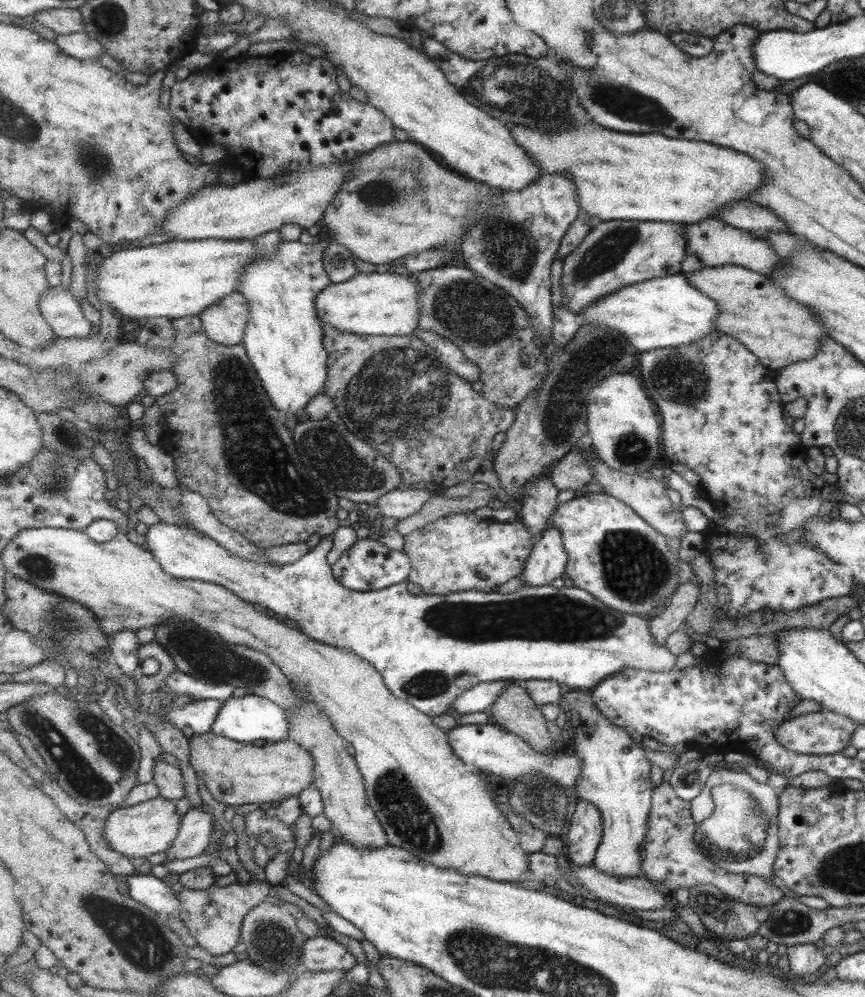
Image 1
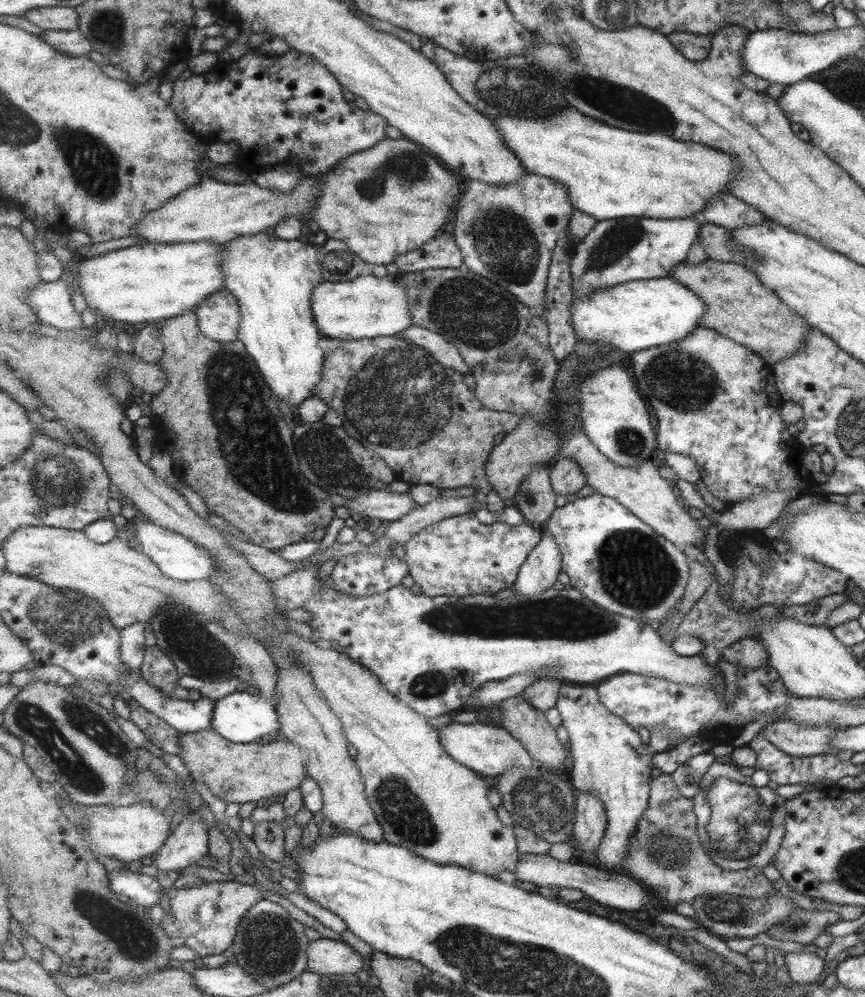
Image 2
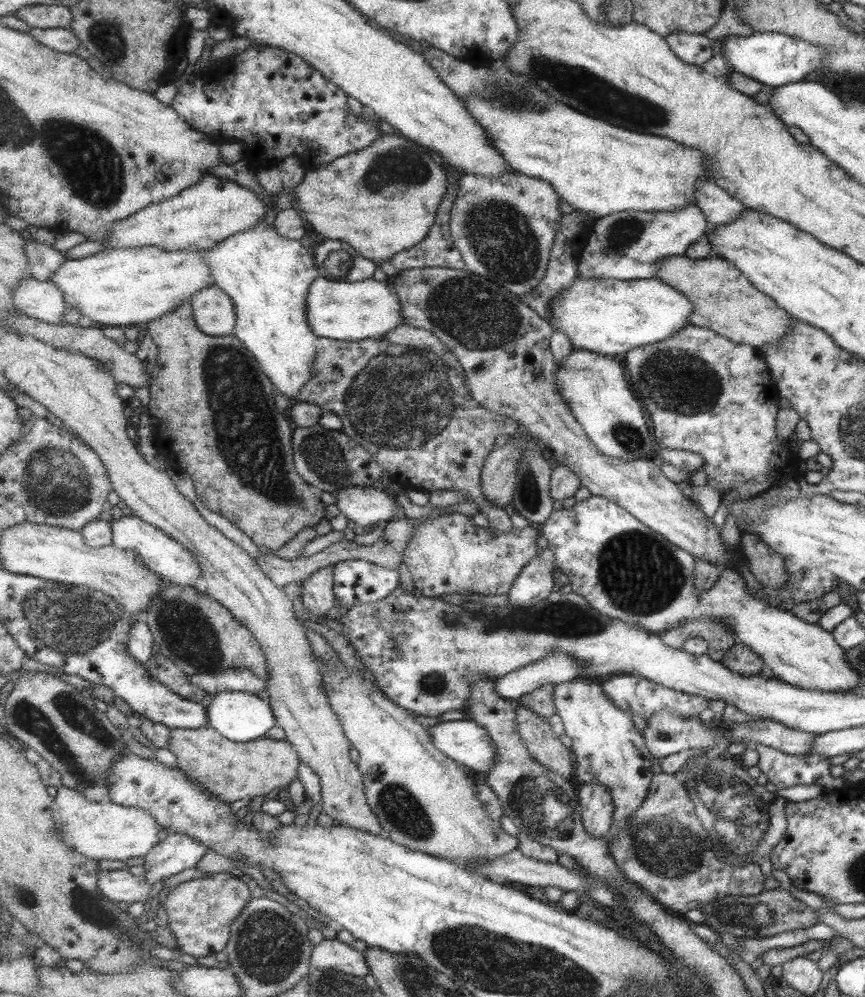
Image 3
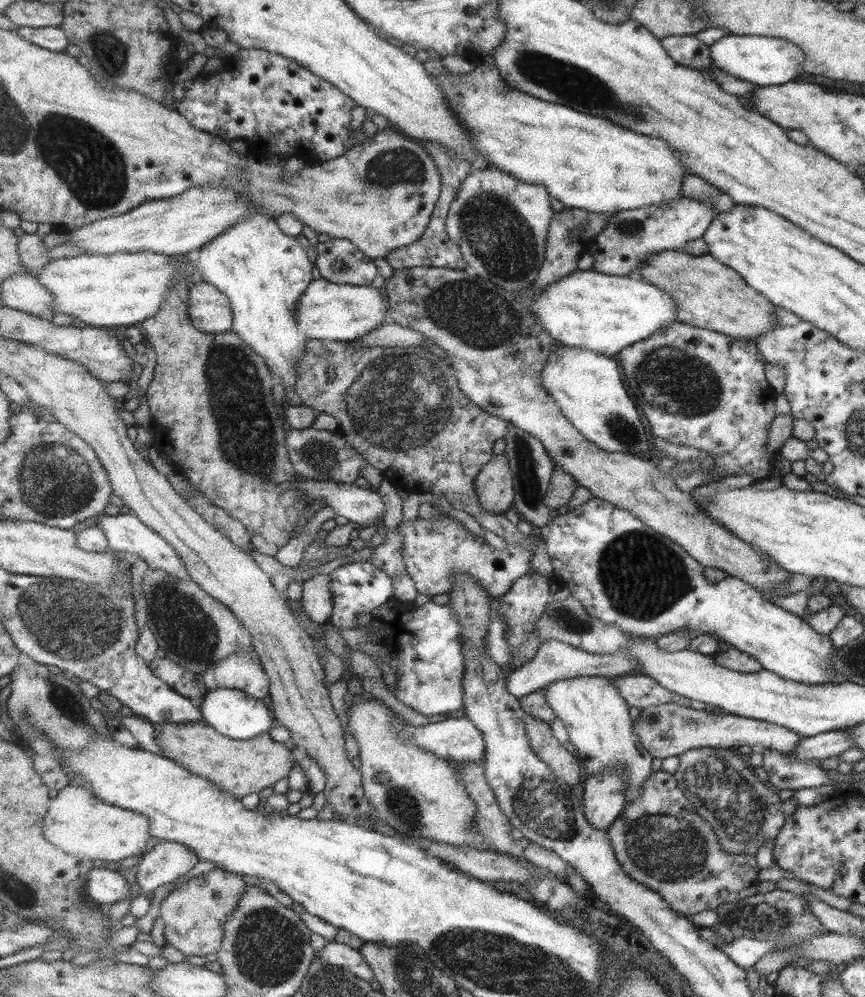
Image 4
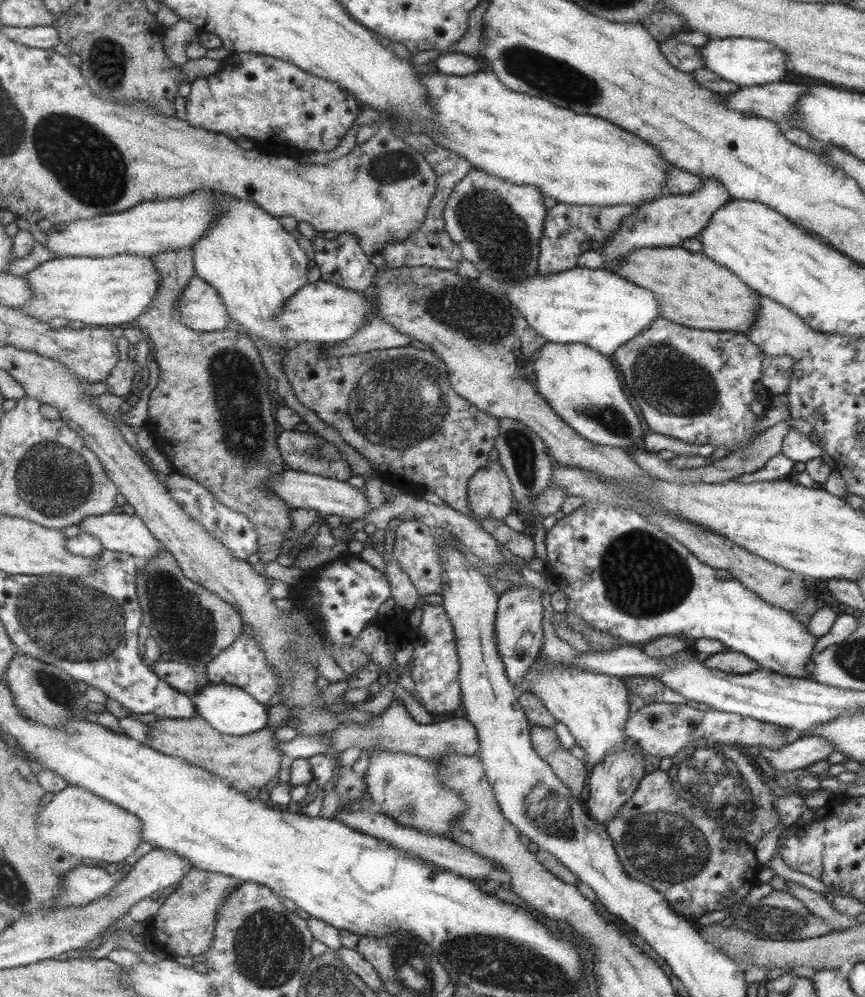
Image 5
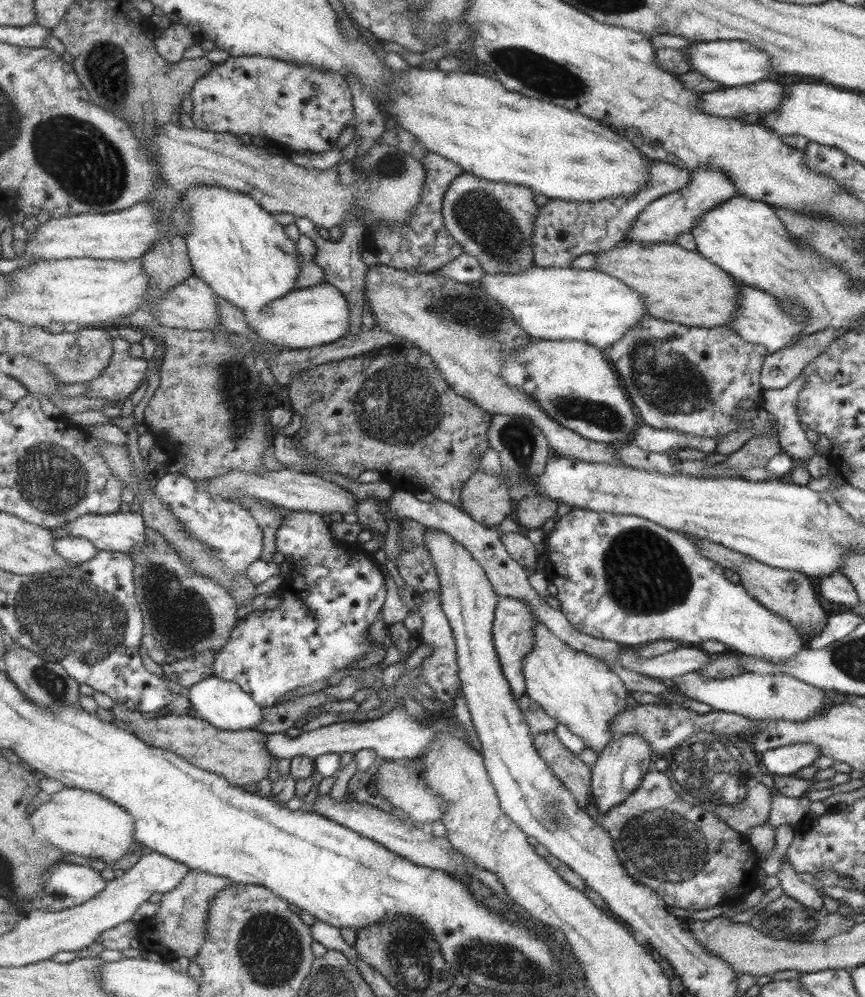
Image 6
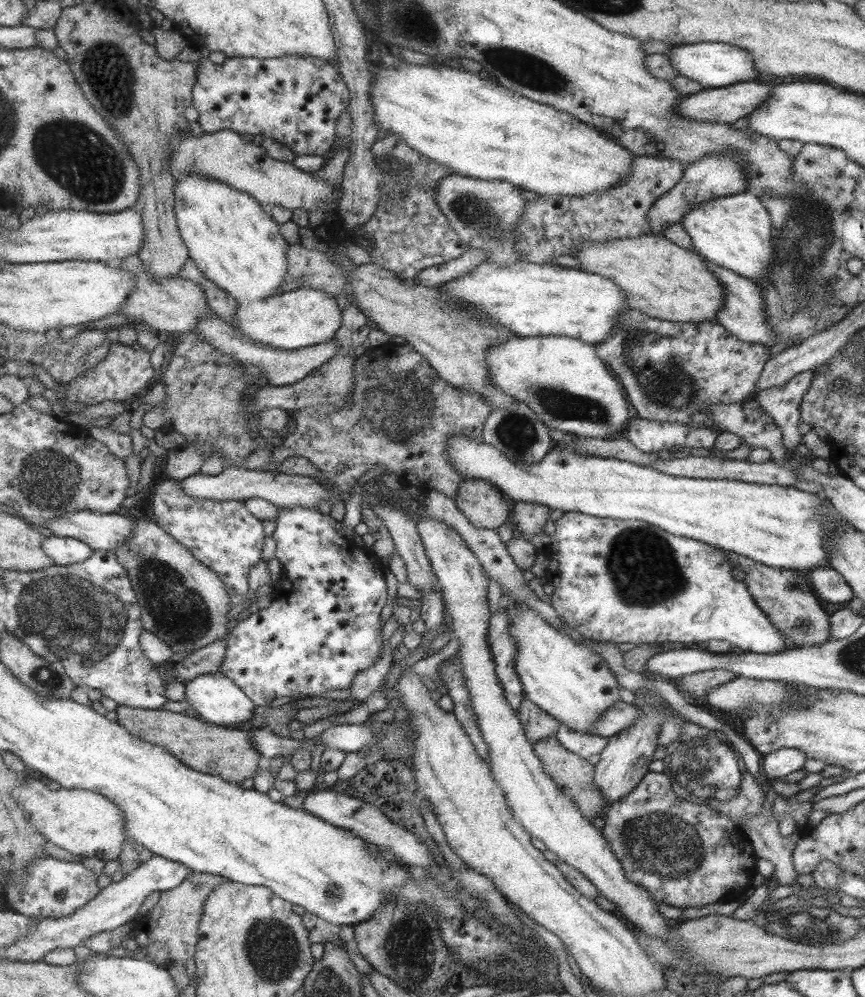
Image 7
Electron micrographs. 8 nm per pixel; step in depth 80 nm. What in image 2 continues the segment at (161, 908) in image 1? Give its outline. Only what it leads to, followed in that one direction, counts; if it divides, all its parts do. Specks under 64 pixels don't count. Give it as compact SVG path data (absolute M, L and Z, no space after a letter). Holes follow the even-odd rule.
M117 870L109 873L111 891L132 903L150 908L159 902L163 888L159 886L155 876Z

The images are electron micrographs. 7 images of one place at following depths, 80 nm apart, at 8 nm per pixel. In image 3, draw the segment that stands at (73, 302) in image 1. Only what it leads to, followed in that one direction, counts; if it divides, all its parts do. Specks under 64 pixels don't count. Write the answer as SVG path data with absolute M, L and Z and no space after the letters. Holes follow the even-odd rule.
M29 277L20 280L12 295L16 308L22 314L51 324L67 324L63 321L63 314L68 305L65 302L63 291L54 282Z

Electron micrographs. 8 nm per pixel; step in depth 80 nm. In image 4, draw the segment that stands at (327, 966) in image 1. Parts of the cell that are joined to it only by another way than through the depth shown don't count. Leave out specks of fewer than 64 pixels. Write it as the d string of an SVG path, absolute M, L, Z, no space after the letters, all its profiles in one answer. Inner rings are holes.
M341 942L328 943L327 946L317 952L317 959L321 959L323 962L332 965L339 965L349 970L366 980L376 980L376 974L372 970L372 966L365 960L364 954L360 950L353 950L351 946L347 944L341 944Z

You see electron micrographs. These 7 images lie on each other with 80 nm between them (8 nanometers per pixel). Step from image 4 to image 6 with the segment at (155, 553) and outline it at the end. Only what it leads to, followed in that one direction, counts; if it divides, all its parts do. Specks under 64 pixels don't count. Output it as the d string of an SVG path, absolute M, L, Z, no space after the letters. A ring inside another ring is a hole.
M121 512L115 514L88 514L75 520L63 523L69 535L90 540L99 551L115 551L128 553L131 549L146 547L146 522L141 512Z

